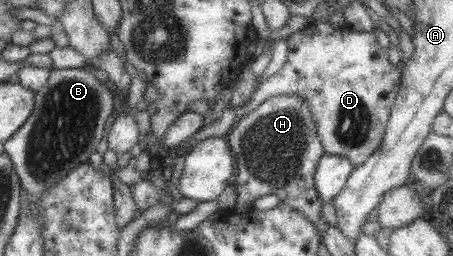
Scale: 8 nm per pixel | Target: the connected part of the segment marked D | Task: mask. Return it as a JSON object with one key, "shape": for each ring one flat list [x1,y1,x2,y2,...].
{"shape":[[327,19,325,21,313,21,307,29,295,32,288,38,288,40,289,57,285,67,283,67,277,75,263,80,256,85,257,89,254,91,252,98,245,105,241,106,241,117,255,111,255,109,257,109,266,99,269,99,270,97,281,94,300,95,302,98,305,98,312,107,314,116,316,117,318,132,327,153,347,156,356,165,364,164,369,158,372,157,373,154,376,153,377,150,380,149,381,144,384,142,384,137,388,130,388,123,392,117,392,109,393,106,396,105,397,98,400,95,402,88,403,73,401,73,401,68,392,62,388,51,383,49,383,45,379,43,378,35,375,31,355,31,350,29,347,25,341,26,340,28,331,27]]}

